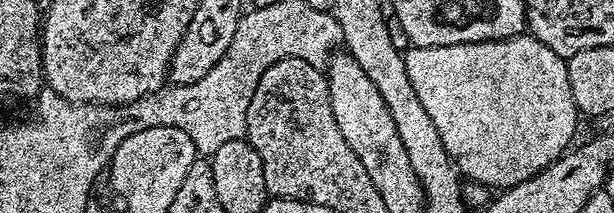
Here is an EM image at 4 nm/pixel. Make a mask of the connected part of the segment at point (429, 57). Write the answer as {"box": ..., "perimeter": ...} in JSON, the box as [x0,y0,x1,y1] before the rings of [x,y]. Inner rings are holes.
{"box":[404,35,580,191],"perimeter":[[[523,35],[510,37],[507,41],[481,41],[448,47],[410,47],[405,50],[404,56],[408,67],[408,79],[412,79],[412,87],[416,87],[416,95],[420,98],[420,103],[424,103],[424,111],[428,111],[432,123],[436,123],[436,131],[440,131],[440,139],[463,178],[488,185],[494,191],[511,189],[513,185],[524,183],[542,169],[548,168],[571,148],[575,140],[574,132],[578,129],[578,121],[580,122],[580,114],[572,99],[572,87],[568,87],[566,61],[556,56],[548,47],[544,47],[544,43],[537,41],[534,36]]]}

